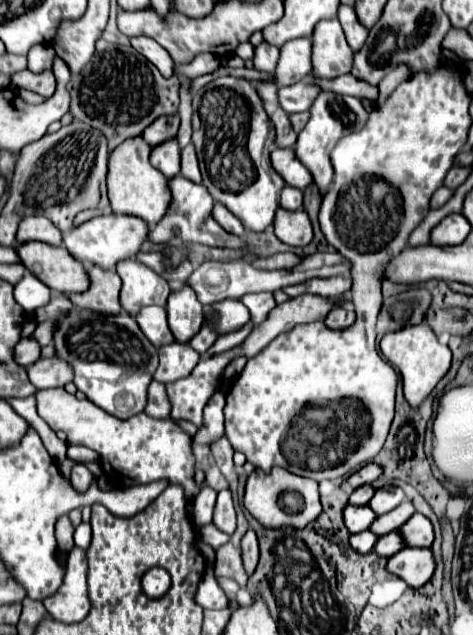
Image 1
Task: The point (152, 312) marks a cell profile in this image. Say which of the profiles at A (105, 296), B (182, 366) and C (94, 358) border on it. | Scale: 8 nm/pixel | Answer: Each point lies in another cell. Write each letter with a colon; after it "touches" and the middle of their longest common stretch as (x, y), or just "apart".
A: apart
B: touches (166, 344)
C: touches (144, 334)

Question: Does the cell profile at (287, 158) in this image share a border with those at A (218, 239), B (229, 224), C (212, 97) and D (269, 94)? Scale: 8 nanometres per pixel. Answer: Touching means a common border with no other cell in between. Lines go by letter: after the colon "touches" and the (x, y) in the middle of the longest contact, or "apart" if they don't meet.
A: apart
B: apart
C: touches (276, 171)
D: apart

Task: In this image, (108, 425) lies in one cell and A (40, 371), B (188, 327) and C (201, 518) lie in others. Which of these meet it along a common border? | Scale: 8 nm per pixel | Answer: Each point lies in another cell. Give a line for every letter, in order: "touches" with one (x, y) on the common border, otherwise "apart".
A: touches (51, 387)
B: apart
C: touches (197, 493)

